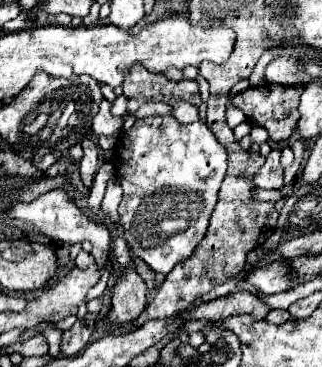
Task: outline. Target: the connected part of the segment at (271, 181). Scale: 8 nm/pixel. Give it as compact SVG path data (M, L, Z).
M274 147L272 153L266 157L264 167L254 177L254 183L260 189L282 189L284 185L284 169L280 165L280 149Z

